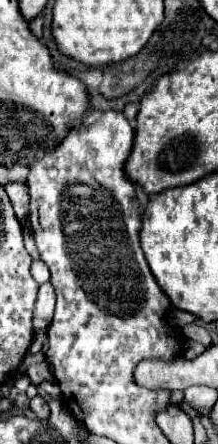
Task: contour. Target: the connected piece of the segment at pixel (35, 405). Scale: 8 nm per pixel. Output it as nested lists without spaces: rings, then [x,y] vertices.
[[[42,396],[32,398],[32,400],[30,400],[30,408],[32,408],[32,412],[34,412],[40,420],[50,418],[50,408],[48,408],[48,404],[44,402],[44,398],[42,398]]]

